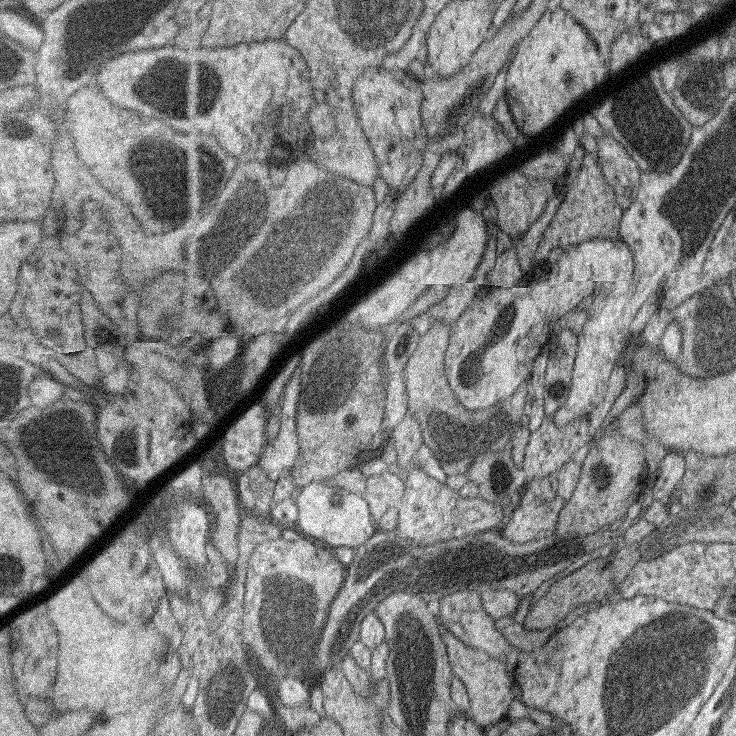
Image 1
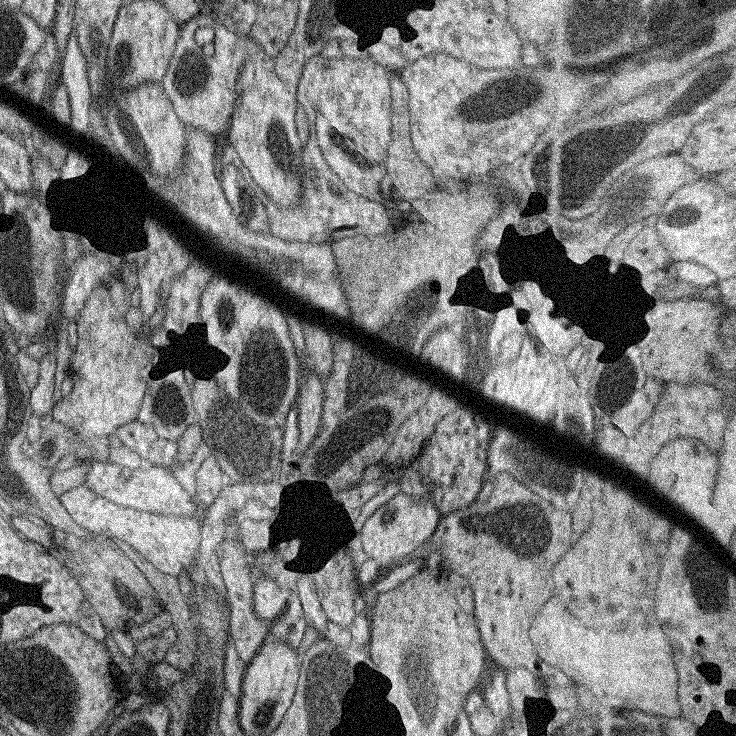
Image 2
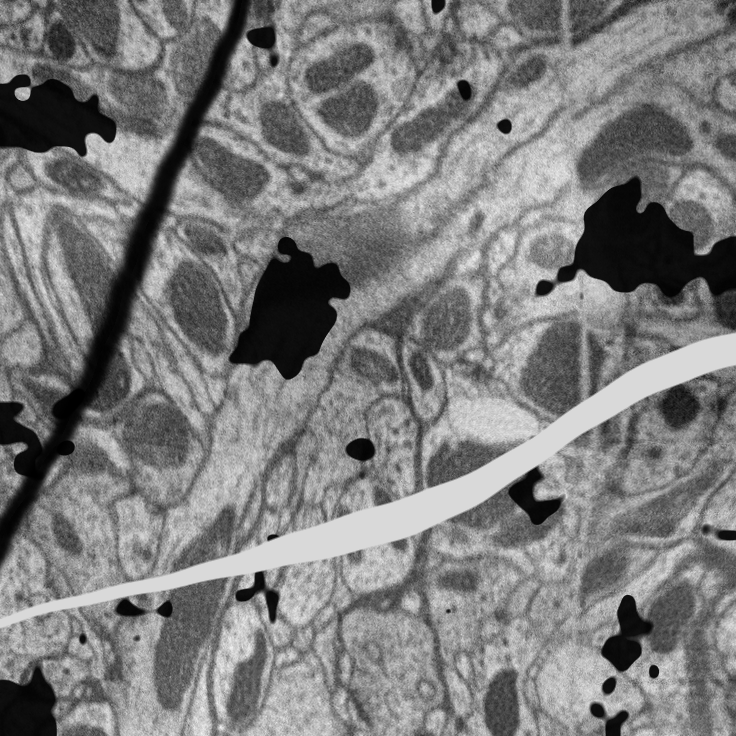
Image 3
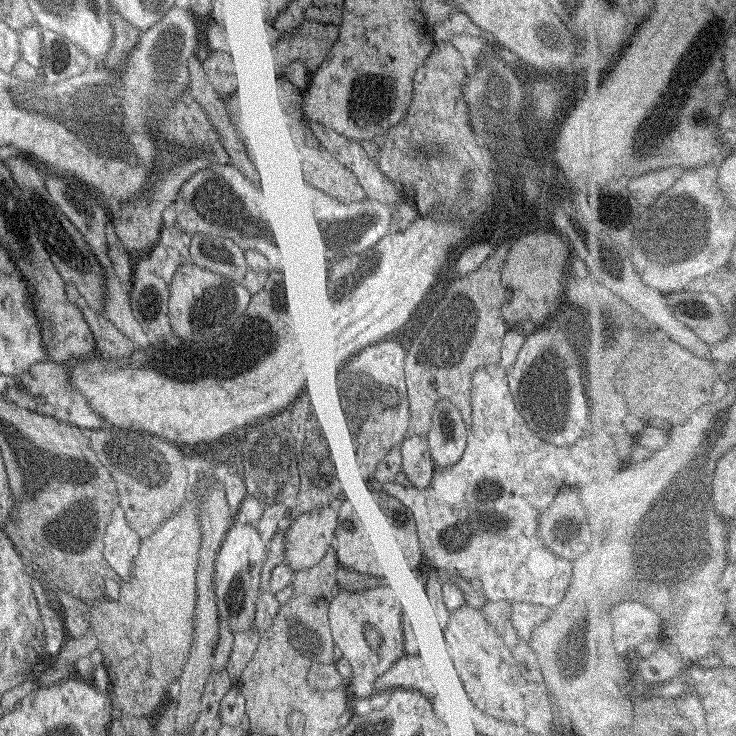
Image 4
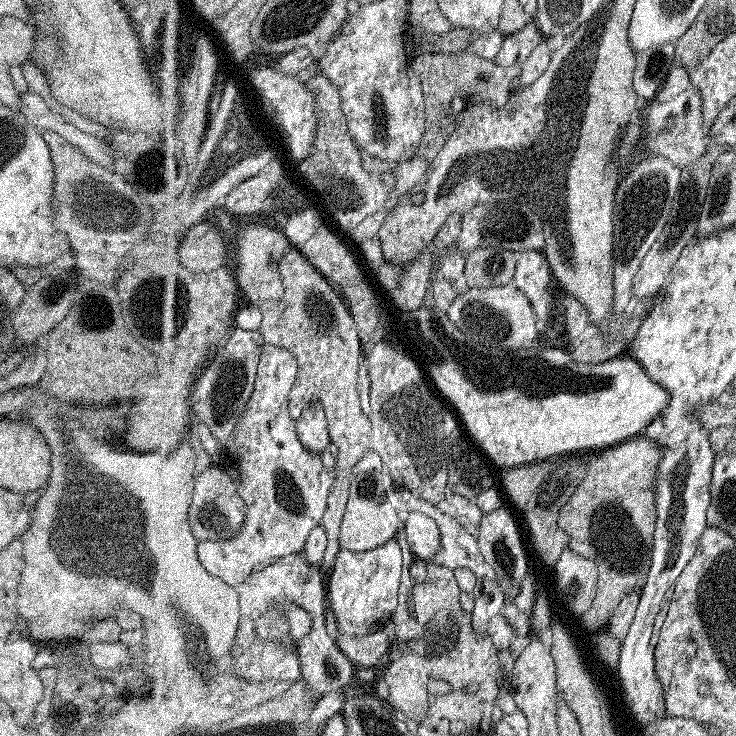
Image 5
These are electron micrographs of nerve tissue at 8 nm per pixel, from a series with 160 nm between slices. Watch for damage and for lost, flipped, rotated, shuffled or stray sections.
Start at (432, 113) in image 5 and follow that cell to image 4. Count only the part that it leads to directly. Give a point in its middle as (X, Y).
(310, 43)

